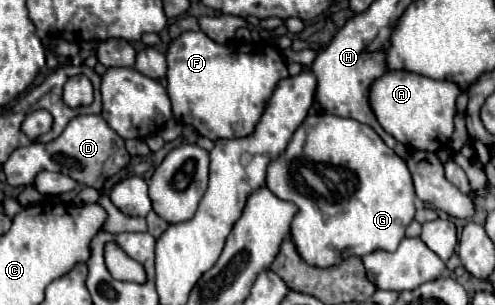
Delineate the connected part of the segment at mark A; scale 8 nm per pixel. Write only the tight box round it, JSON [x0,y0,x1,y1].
[369,70,459,152]

